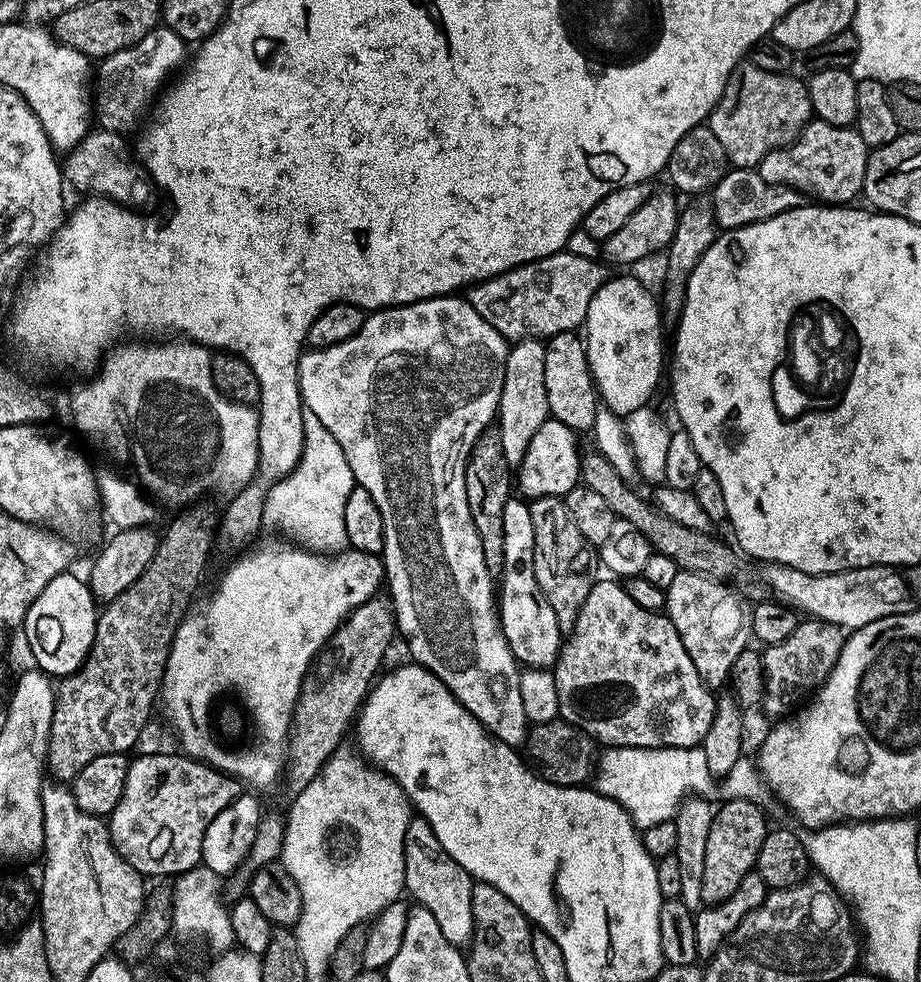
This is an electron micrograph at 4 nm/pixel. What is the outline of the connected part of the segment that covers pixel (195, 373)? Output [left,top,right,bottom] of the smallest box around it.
[72,338,260,528]

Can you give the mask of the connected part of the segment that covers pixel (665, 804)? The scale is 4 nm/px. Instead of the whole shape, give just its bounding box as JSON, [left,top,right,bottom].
[594,747,711,829]

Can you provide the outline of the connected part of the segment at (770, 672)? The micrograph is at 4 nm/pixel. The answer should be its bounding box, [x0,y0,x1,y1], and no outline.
[762,618,845,713]

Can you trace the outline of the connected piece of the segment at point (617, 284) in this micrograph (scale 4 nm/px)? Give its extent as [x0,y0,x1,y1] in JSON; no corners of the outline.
[582,276,666,417]

